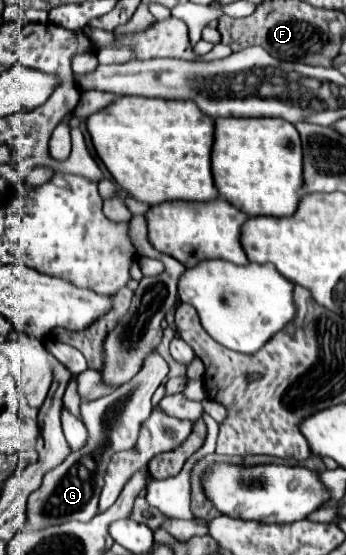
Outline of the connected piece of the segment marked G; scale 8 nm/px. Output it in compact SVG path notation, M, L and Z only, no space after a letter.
M151 352L149 360L145 360L141 372L125 382L117 392L97 398L93 402L81 402L81 416L89 430L89 444L79 452L71 452L59 466L51 468L45 476L41 486L31 492L27 500L27 526L29 528L49 528L55 524L63 524L65 520L91 520L97 514L97 496L103 484L105 464L109 456L119 450L129 450L137 442L139 426L149 418L151 396L157 386L165 380L169 368L167 362L157 354Z

